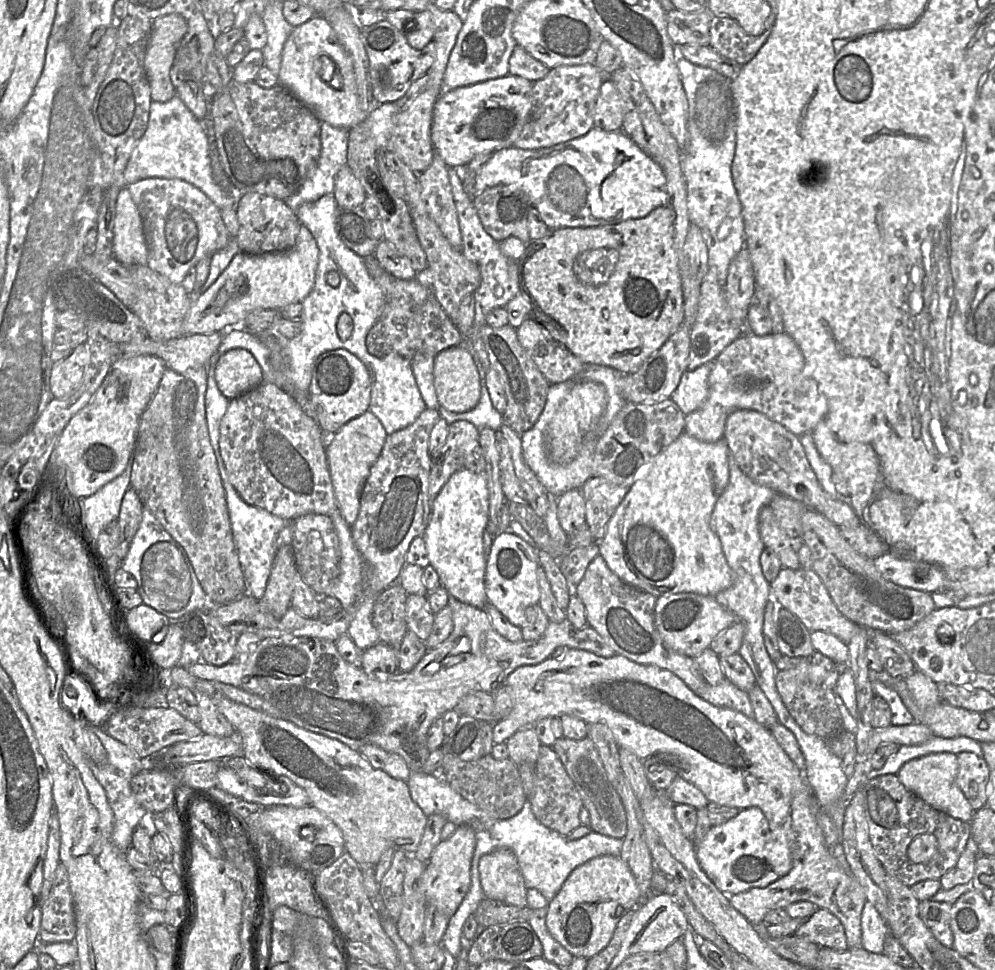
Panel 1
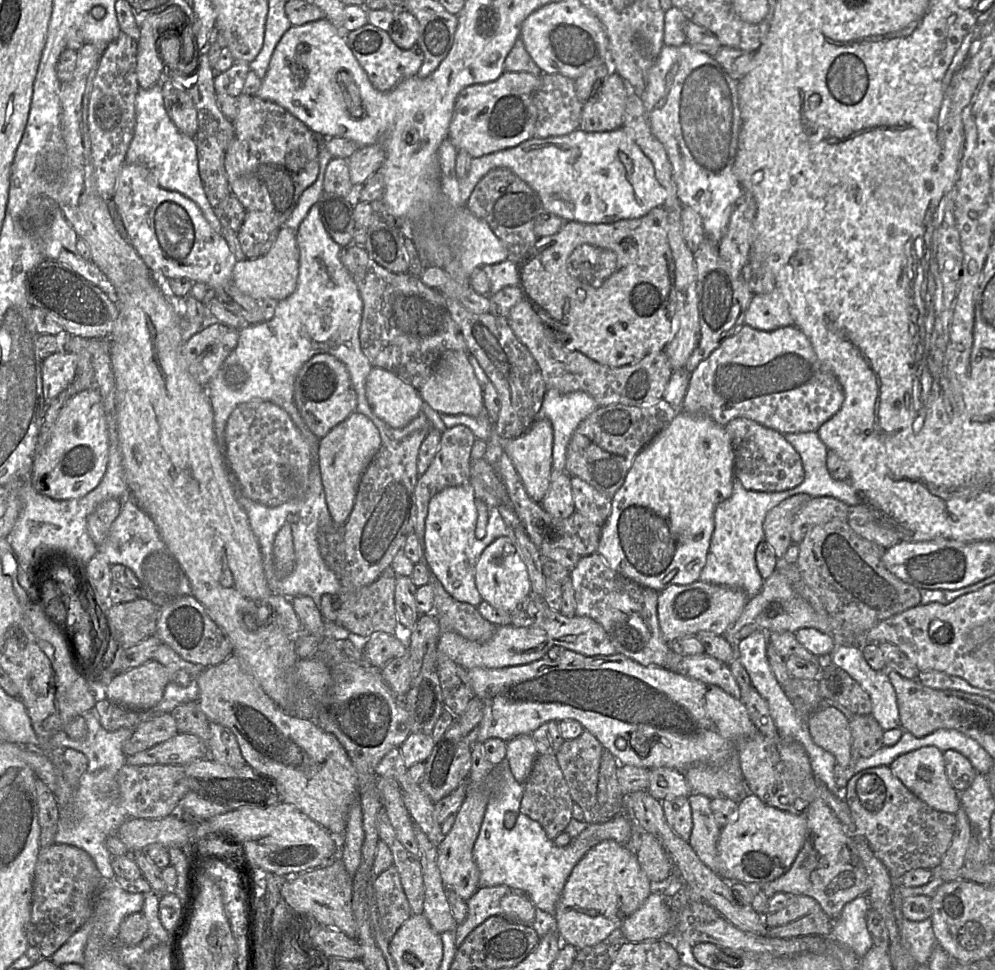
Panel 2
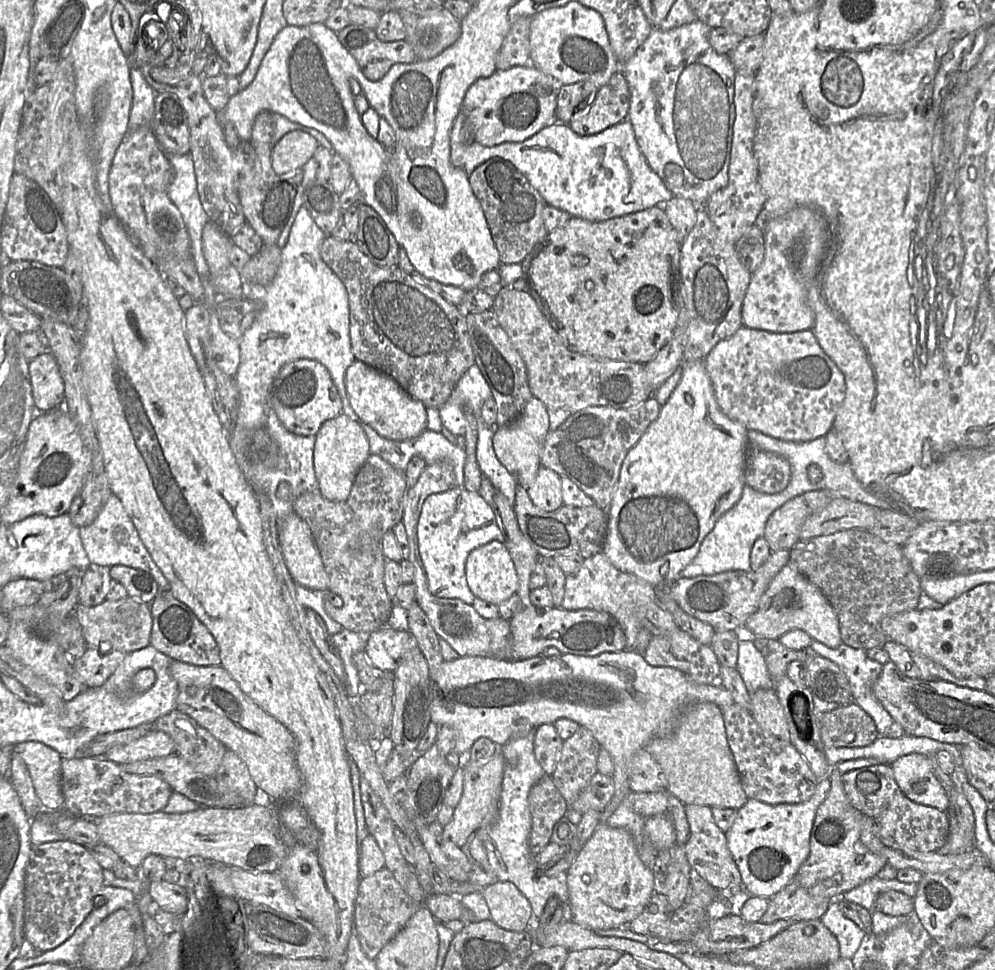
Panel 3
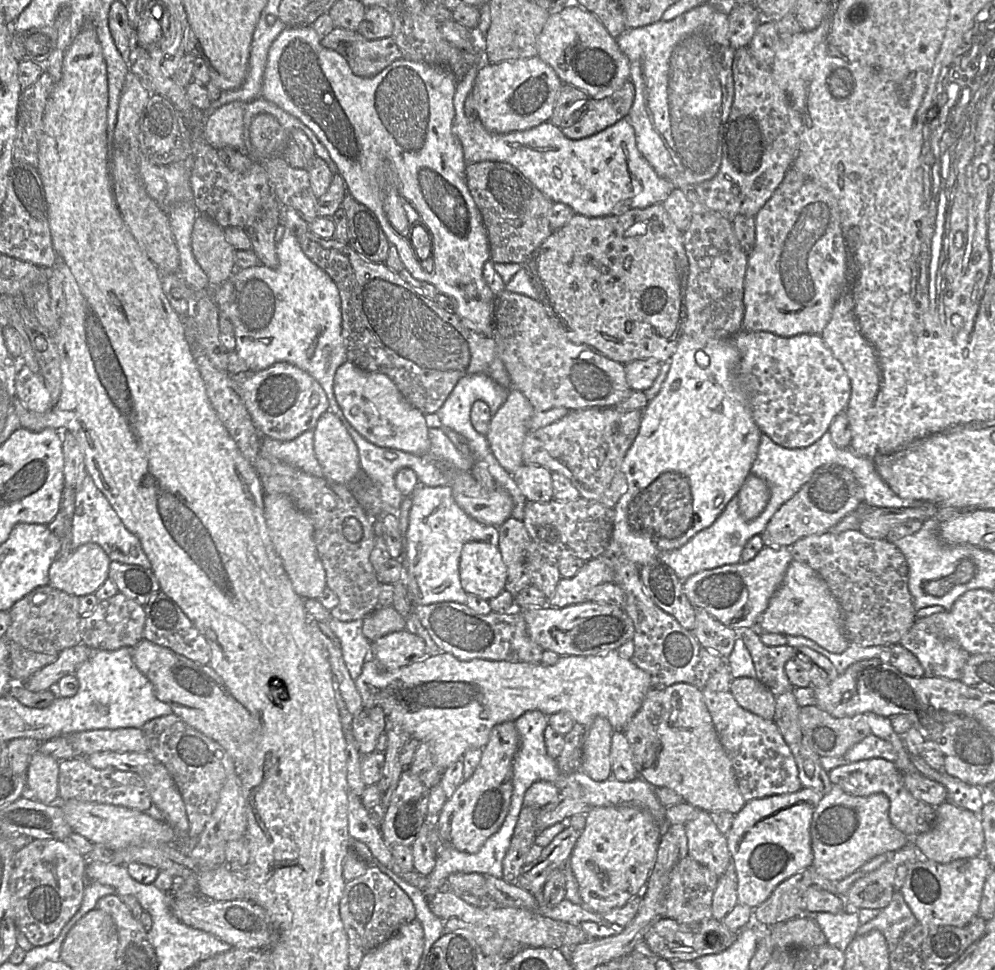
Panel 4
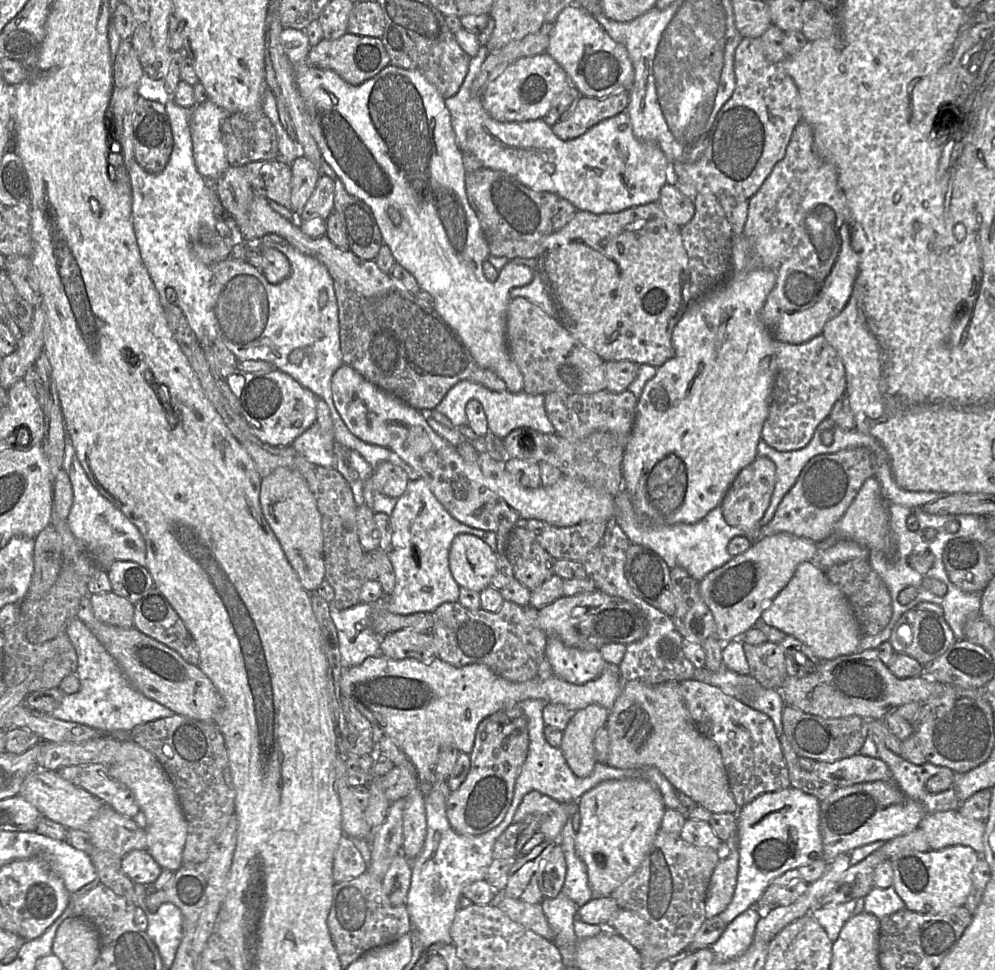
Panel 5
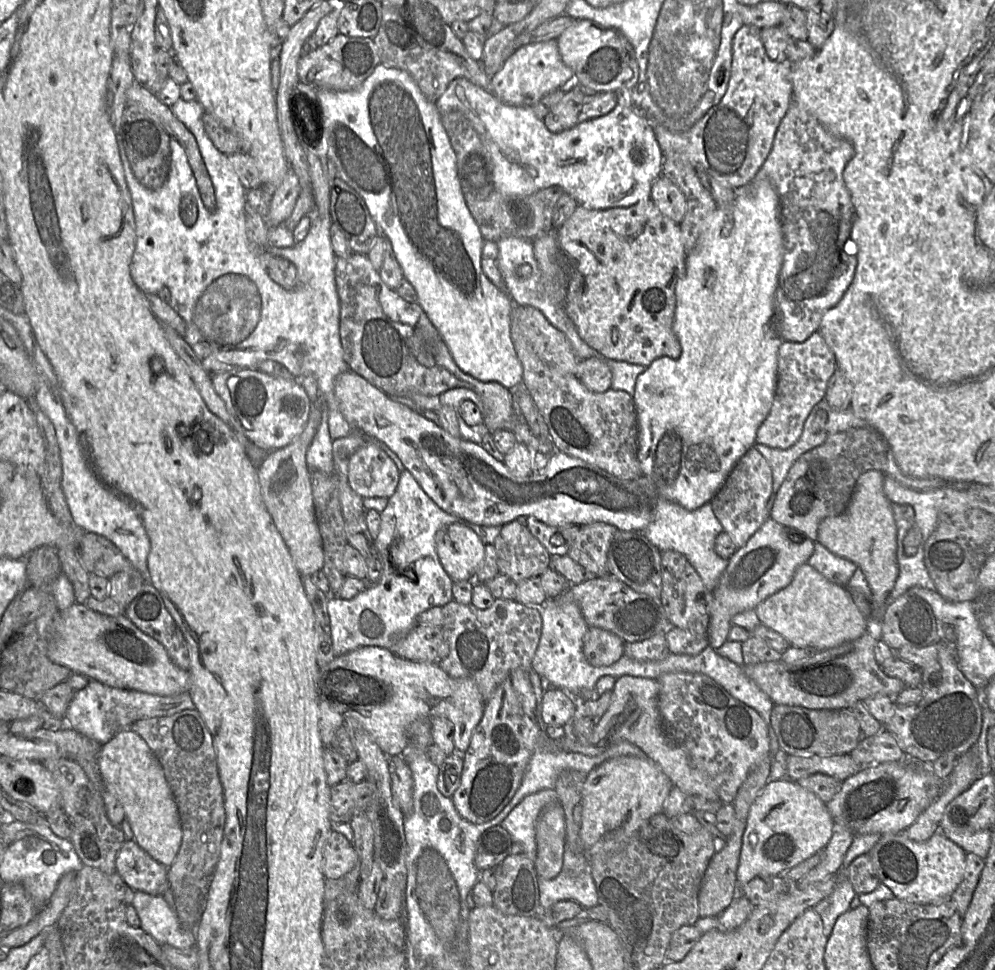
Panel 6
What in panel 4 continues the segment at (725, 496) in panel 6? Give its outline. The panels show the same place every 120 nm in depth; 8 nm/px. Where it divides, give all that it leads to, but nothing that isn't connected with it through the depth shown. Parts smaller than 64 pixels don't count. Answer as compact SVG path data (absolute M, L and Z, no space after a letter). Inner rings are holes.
M750 473L737 497L739 513L743 519L749 521L757 518L766 508L770 498L770 490L765 481Z

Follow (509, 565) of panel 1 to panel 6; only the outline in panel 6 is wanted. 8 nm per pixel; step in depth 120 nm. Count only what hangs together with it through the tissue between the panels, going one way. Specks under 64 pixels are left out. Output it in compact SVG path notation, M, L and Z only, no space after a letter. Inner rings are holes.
M453 523L435 536L440 563L453 581L473 581L485 558L485 544L470 528Z

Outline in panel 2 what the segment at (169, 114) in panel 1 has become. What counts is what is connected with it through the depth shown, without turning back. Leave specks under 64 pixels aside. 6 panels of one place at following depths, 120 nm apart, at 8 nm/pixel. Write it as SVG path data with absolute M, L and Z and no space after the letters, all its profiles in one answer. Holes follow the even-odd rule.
M162 87L140 88L136 100L136 123L125 163L140 164L153 174L158 186L175 191L192 200L201 210L209 225L221 233L219 220L206 197L199 175L197 147L194 136L181 132L170 119L164 106Z

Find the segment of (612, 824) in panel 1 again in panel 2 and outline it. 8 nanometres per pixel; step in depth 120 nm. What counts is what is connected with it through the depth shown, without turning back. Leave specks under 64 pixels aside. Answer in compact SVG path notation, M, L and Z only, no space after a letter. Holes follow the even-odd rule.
M584 730L579 737L564 740L556 753L571 798L575 804L581 807L584 813L584 821L588 824L601 824L609 820L600 814L600 805L597 800L598 774L603 750L603 746L596 737L589 731Z

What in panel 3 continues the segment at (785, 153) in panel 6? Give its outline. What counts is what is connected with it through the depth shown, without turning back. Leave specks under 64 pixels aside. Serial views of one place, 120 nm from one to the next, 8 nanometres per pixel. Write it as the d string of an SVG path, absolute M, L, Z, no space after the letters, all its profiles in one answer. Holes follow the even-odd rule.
M797 206L788 213L768 221L763 227L765 254L758 269L751 274L743 303L742 322L747 328L775 333L811 330L814 314L807 301L807 289L819 272L831 248L831 235L824 214L815 208Z

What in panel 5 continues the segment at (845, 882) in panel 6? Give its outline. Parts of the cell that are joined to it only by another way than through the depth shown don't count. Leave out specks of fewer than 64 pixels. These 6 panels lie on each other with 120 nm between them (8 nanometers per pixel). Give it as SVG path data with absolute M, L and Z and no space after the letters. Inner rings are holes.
M857 900L845 903L828 903L823 907L816 907L810 915L823 927L829 939L834 942L844 926L853 916Z

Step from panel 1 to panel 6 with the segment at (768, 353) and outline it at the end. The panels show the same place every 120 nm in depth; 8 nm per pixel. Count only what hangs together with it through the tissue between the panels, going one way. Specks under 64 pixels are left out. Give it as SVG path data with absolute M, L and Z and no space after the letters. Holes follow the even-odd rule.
M814 332L802 343L783 341L778 351L778 379L773 403L757 431L756 442L775 449L794 445L811 410L825 398L828 382L836 369L836 358L819 332Z

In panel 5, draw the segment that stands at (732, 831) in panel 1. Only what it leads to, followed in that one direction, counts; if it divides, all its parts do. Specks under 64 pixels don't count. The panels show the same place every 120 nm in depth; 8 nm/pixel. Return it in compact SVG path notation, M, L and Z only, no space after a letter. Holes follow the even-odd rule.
M789 786L762 793L738 810L738 877L730 904L717 915L722 921L730 923L756 903L774 878L822 857L820 804L821 801L816 796Z

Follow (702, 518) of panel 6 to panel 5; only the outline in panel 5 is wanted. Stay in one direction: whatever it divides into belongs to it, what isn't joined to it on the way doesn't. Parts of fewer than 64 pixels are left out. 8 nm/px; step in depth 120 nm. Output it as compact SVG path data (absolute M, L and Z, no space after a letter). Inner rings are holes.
M624 487L614 497L614 522L622 528L631 543L653 550L670 569L681 567L697 581L730 561L732 556L727 550L728 543L736 536L745 535L743 530L727 524L720 505L697 523L652 526L640 519Z

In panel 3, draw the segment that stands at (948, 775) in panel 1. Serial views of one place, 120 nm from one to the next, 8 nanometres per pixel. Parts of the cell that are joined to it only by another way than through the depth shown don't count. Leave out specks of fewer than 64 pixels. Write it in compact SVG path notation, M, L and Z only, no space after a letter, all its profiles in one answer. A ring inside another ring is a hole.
M911 753L899 757L890 766L897 785L908 799L947 813L949 797L934 776L928 756Z

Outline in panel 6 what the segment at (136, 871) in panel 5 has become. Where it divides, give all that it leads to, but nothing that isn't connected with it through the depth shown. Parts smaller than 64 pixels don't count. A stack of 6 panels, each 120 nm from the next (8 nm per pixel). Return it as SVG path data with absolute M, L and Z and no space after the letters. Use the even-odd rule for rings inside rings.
M134 840L125 841L116 857L116 873L135 892L144 892L151 895L163 895L168 882L168 868L153 859Z

